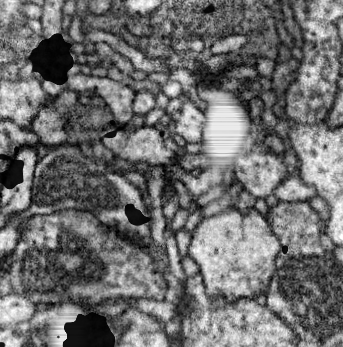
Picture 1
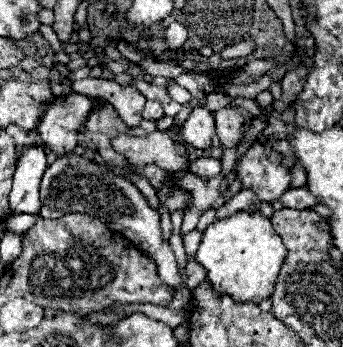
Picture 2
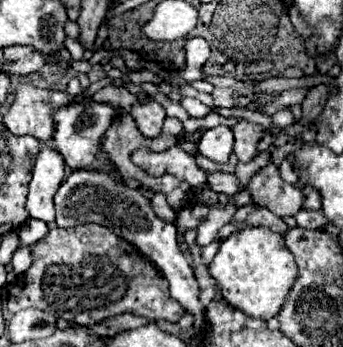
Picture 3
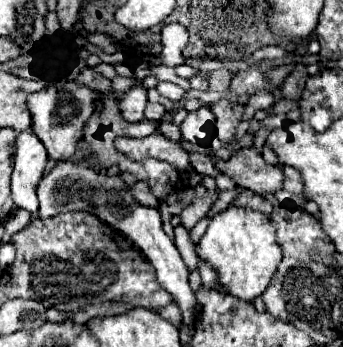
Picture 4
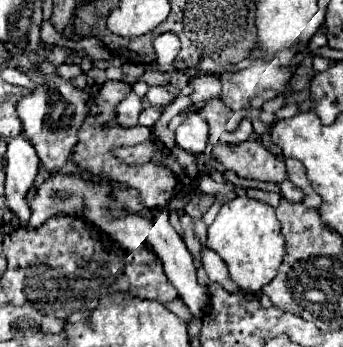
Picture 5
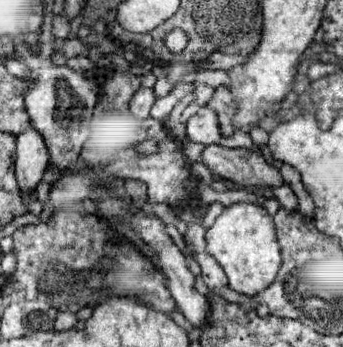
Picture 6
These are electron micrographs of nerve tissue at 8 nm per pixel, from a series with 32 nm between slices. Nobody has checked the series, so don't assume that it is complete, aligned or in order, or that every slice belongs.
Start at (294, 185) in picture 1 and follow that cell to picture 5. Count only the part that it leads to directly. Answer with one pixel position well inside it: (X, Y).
(290, 193)

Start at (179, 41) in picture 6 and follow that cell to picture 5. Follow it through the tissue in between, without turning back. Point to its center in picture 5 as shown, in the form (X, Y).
(167, 46)

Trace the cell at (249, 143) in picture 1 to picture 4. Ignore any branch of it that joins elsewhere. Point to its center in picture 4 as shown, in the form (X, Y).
(248, 170)

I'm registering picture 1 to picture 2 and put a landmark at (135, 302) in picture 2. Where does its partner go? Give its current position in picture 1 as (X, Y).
(128, 296)

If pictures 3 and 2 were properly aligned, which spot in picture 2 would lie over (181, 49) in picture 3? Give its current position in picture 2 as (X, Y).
(159, 34)

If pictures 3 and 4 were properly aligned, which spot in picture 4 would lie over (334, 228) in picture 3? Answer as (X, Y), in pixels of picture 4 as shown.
(319, 207)

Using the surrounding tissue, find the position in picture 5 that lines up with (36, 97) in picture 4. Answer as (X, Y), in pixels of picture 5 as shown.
(29, 104)

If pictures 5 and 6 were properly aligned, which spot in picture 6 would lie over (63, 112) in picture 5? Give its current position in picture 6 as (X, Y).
(74, 107)

